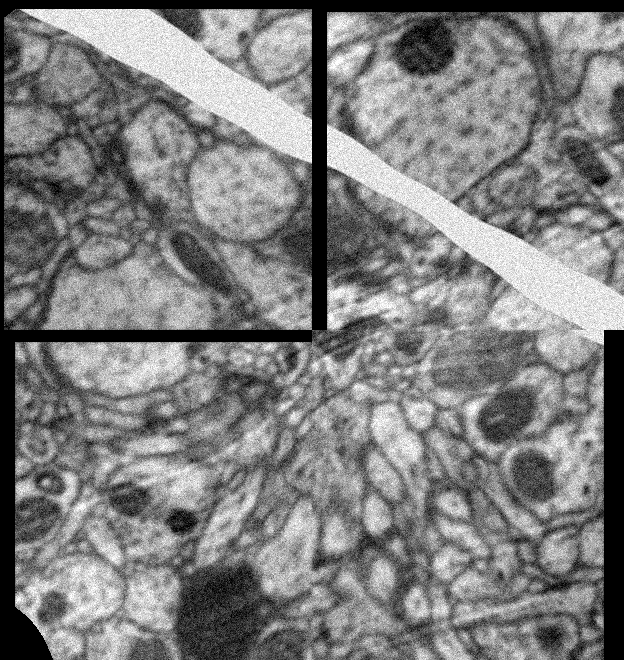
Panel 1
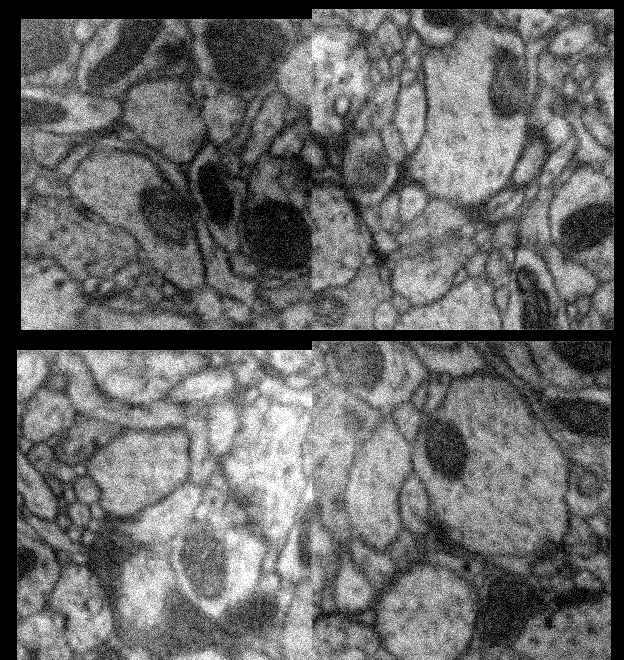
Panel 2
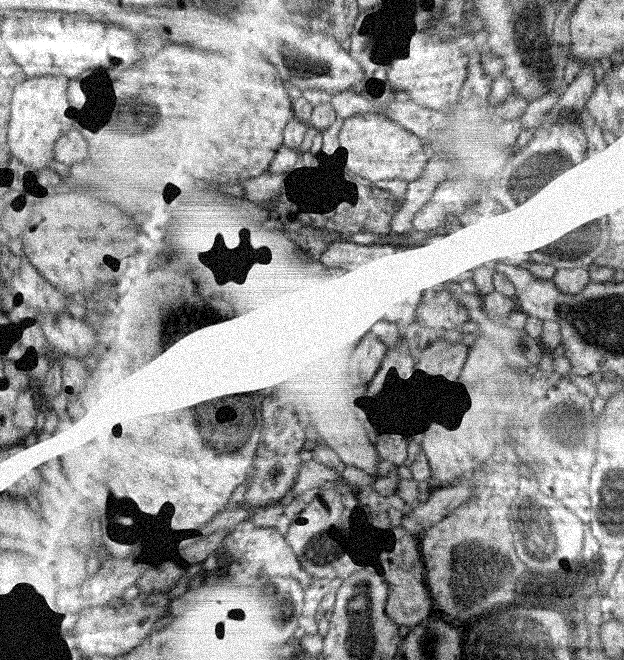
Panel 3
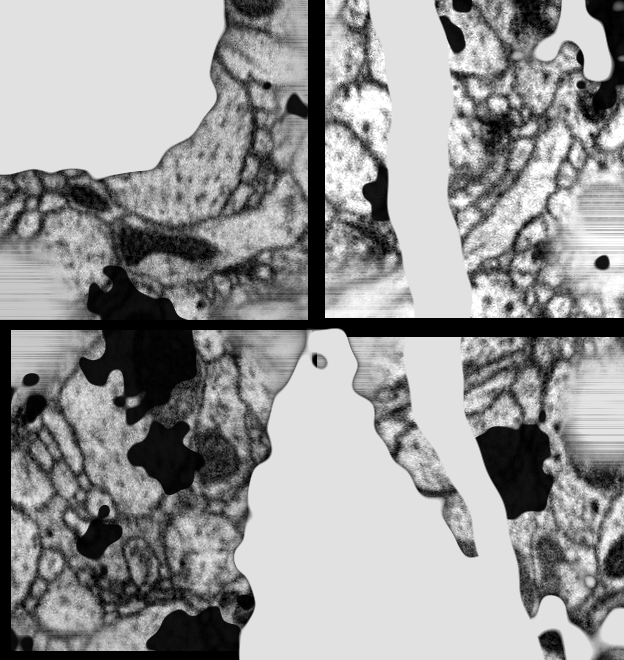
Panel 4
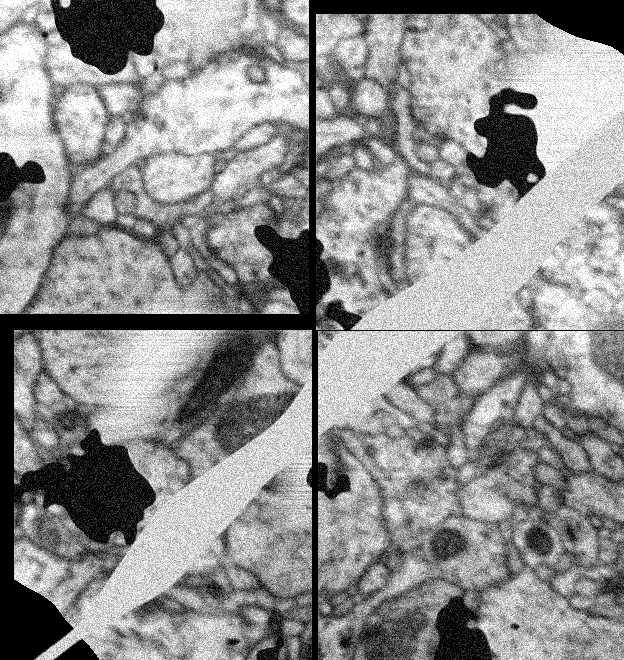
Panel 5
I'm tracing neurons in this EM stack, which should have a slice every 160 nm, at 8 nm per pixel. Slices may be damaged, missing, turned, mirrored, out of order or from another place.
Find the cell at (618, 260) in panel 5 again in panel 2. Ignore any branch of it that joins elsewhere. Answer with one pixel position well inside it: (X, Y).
(266, 458)

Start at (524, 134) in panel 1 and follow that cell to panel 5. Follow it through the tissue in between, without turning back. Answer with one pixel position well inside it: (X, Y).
(107, 308)

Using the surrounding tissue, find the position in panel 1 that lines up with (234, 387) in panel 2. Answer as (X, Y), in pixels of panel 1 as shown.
(372, 521)

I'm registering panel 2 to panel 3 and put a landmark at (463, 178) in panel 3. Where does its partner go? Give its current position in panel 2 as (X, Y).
(198, 221)

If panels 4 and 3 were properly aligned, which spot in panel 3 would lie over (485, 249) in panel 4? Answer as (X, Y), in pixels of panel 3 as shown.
(424, 226)

